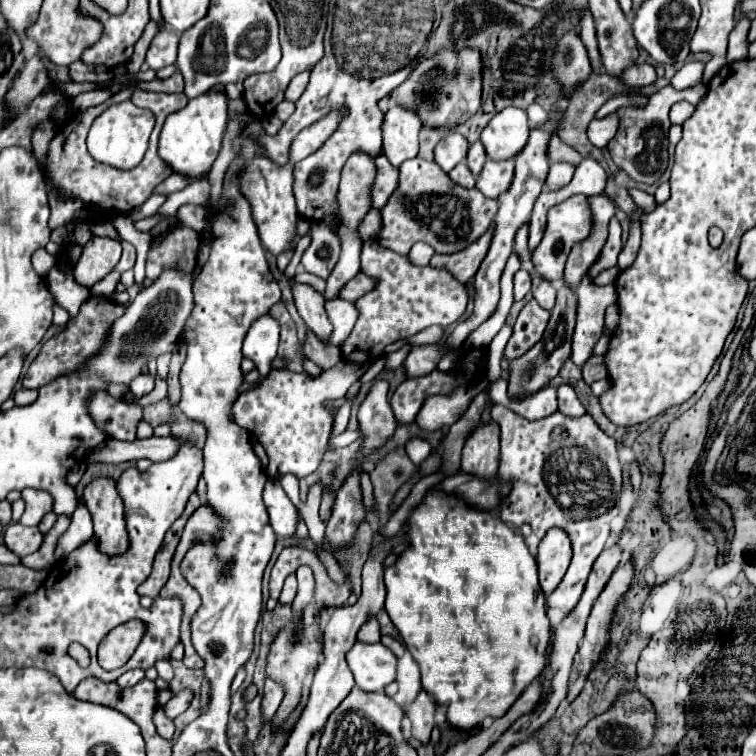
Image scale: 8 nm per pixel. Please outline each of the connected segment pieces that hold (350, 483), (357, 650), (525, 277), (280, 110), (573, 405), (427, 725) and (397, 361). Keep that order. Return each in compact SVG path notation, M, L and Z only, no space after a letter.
M355 466L351 470L351 476L343 482L331 518L327 522L327 538L335 544L341 546L347 540L353 538L357 524L365 518L365 508L363 508L363 496L361 496L361 486L359 486L359 470L361 466Z
M355 642L355 646L347 652L347 664L355 676L355 684L367 692L383 690L395 680L397 658L381 642Z
M521 268L521 270L513 276L513 296L515 296L515 302L523 300L523 296L531 290L531 286L531 274L529 274L525 268Z
M283 100L275 109L274 116L279 118L282 122L285 122L289 116L295 111L295 104Z
M567 384L559 386L557 394L559 394L559 412L563 412L565 416L573 416L573 418L585 414L585 408L579 402L579 398L571 386L567 386Z
M419 690L417 698L405 708L405 714L413 722L413 736L419 738L421 742L429 740L429 734L431 734L431 728L433 728L435 708L437 708L435 700L425 690Z
M406 344L403 348L386 355L387 362L385 365L385 370L394 370L403 364L407 354L411 349L411 346L409 345L411 344Z

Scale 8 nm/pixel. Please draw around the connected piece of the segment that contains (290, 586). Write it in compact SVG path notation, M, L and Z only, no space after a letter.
M289 576L283 590L281 590L281 596L279 596L279 602L281 604L291 604L295 600L295 594L297 594L297 578L295 576Z

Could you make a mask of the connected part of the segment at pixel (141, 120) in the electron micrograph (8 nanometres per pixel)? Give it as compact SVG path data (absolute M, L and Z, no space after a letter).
M133 102L111 104L101 116L95 118L88 132L86 140L88 151L95 156L95 160L101 160L119 168L133 168L139 164L139 160L143 160L153 124L155 124L153 114L147 108L139 108Z

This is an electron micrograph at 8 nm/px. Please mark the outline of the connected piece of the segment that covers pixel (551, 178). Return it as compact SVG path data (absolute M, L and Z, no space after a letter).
M563 162L551 164L549 176L547 176L547 188L549 190L559 190L559 188L567 186L573 178L573 172L575 172L575 168L571 164L563 164Z

